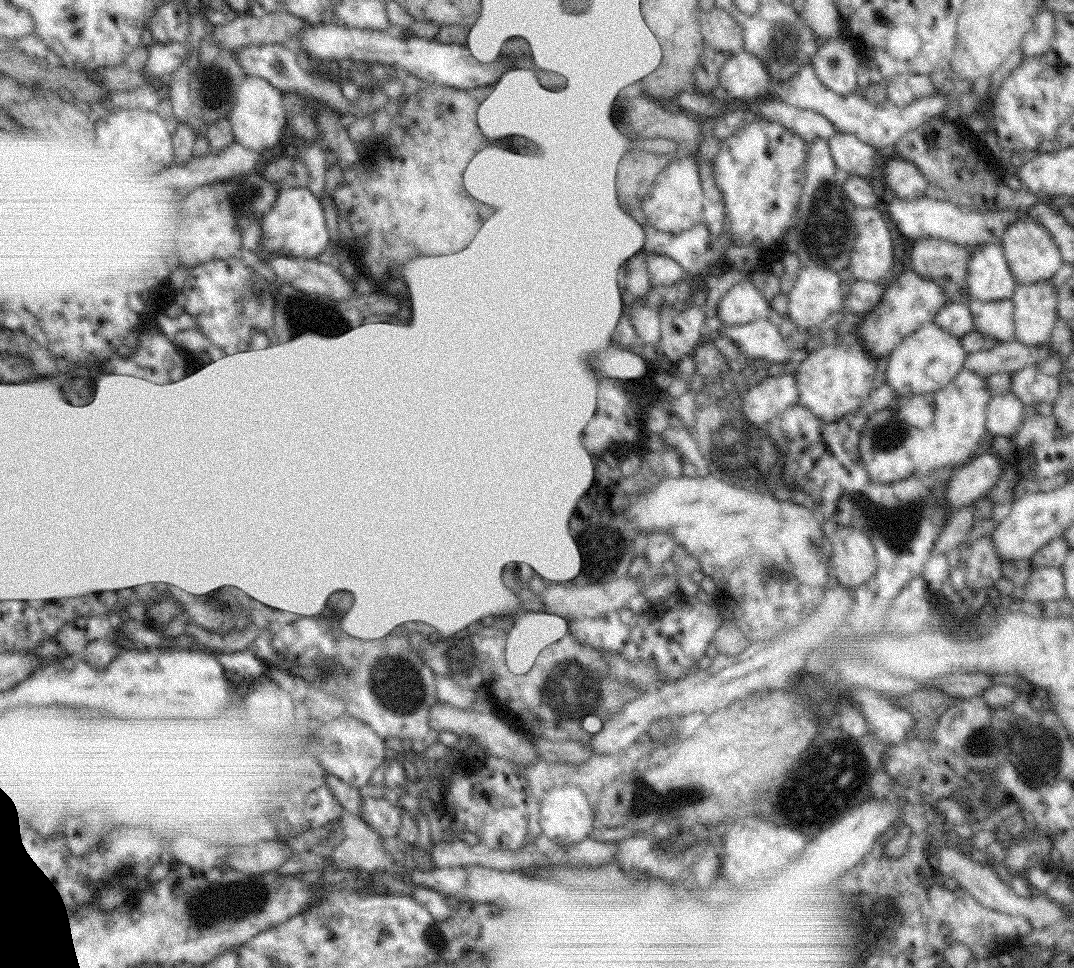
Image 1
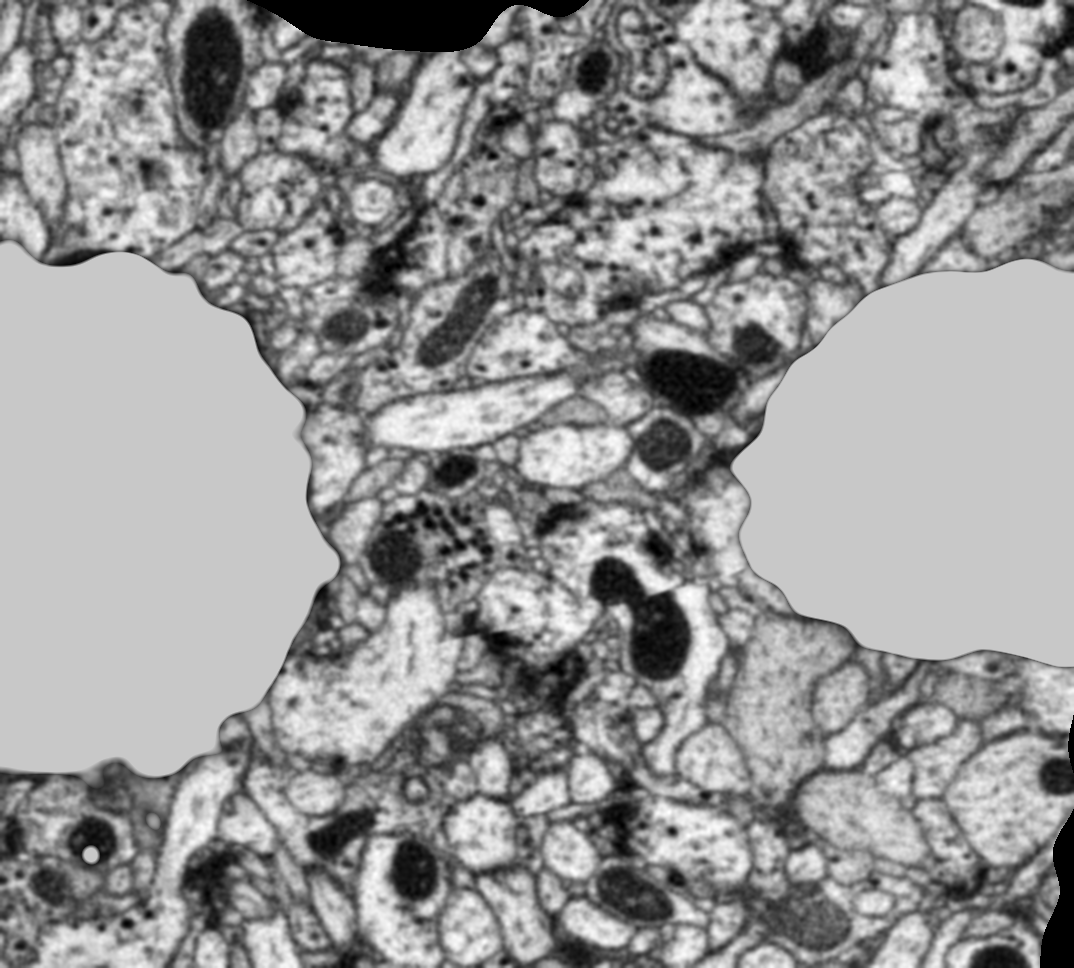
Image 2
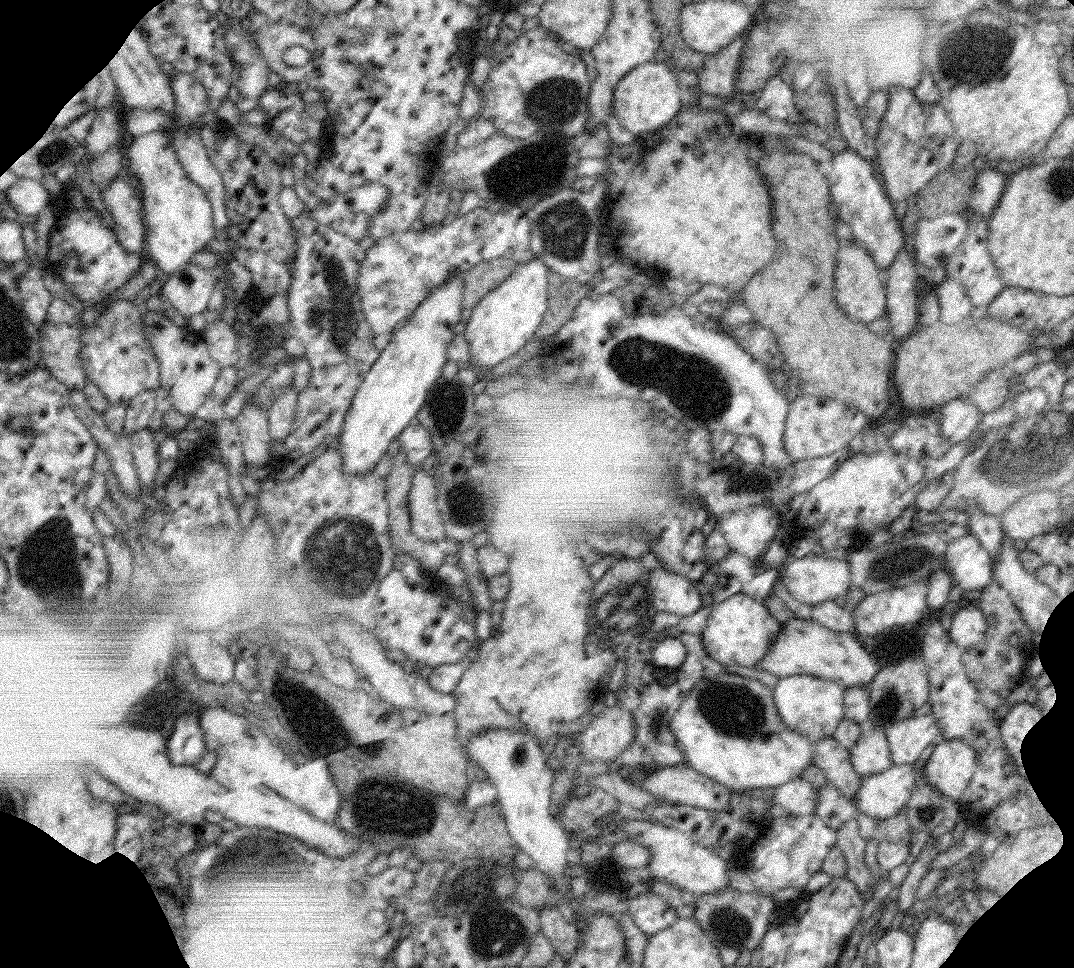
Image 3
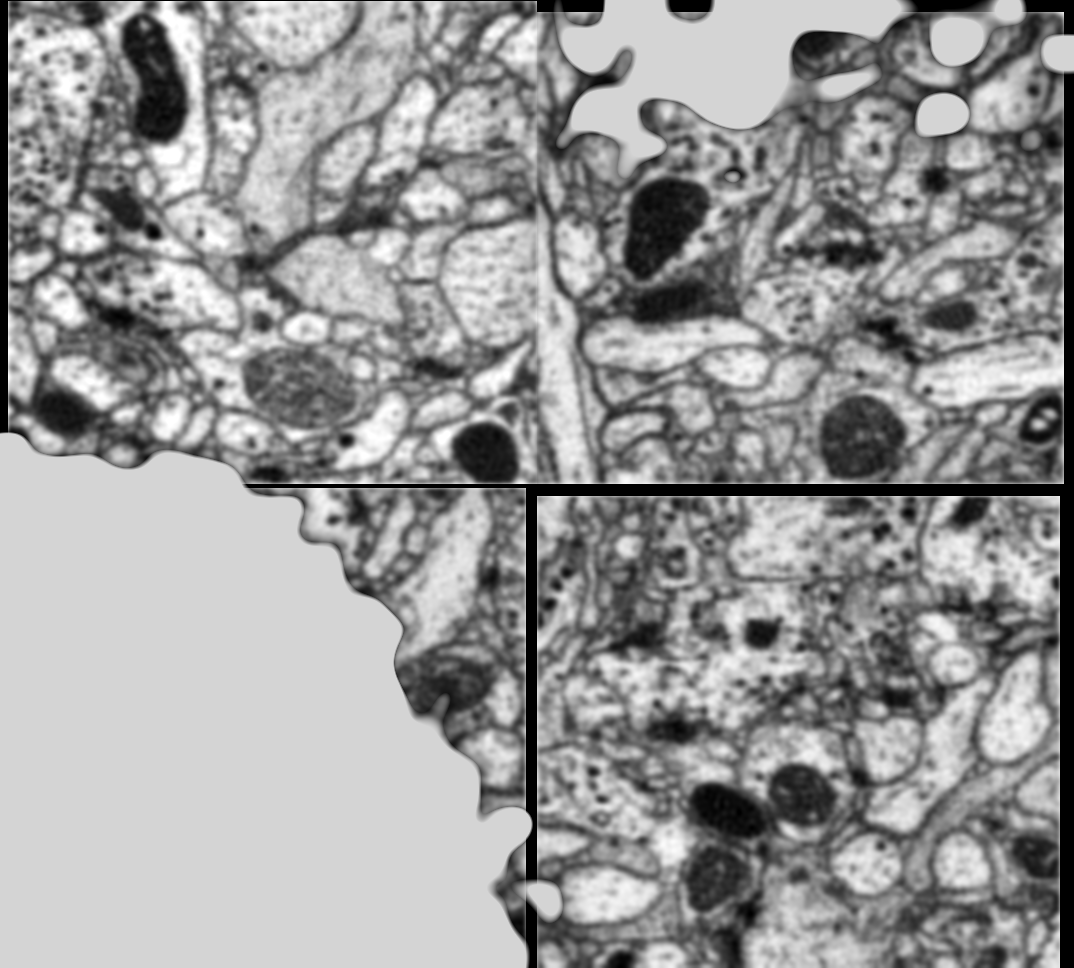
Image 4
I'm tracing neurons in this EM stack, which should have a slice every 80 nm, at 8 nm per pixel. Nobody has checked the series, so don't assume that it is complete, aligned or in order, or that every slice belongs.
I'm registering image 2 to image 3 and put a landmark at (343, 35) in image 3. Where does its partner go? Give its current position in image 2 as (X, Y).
(661, 147)

